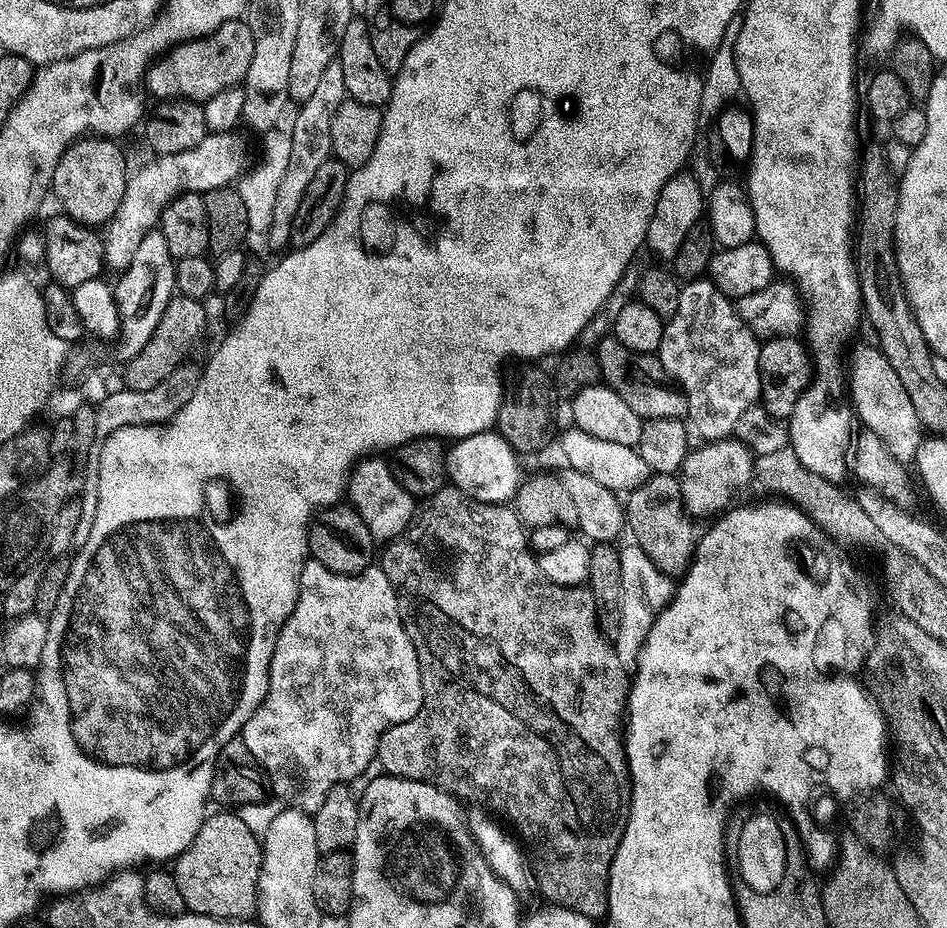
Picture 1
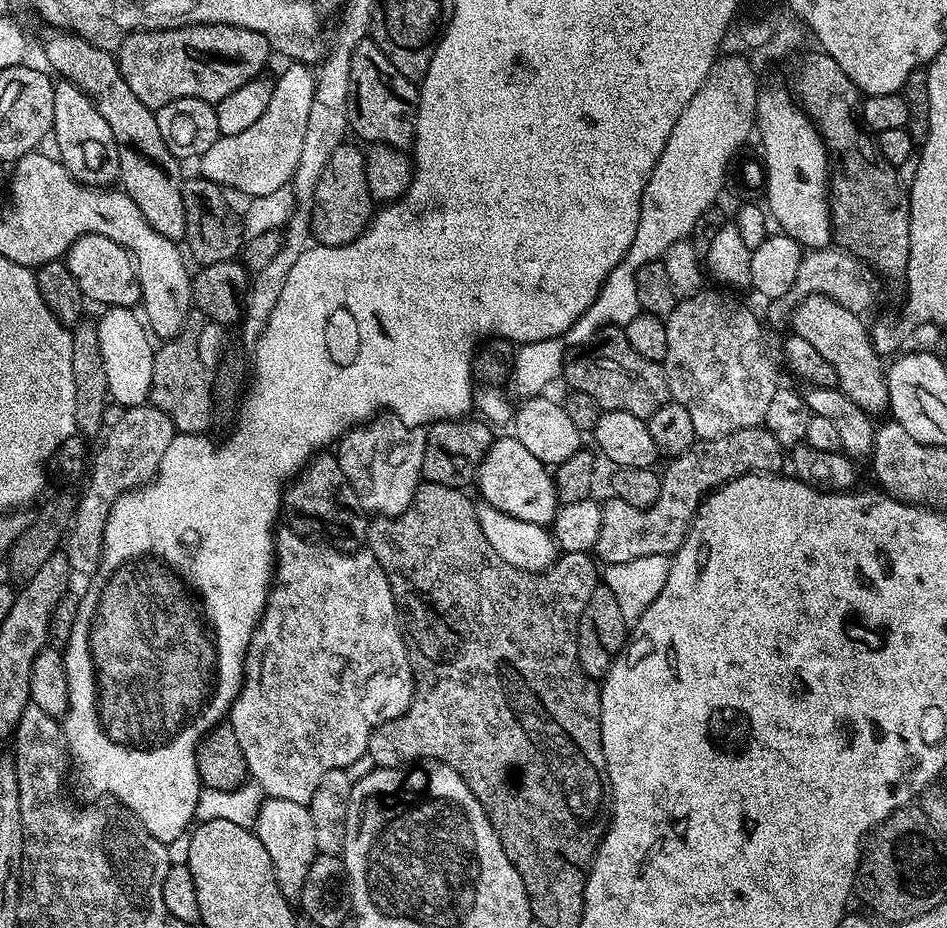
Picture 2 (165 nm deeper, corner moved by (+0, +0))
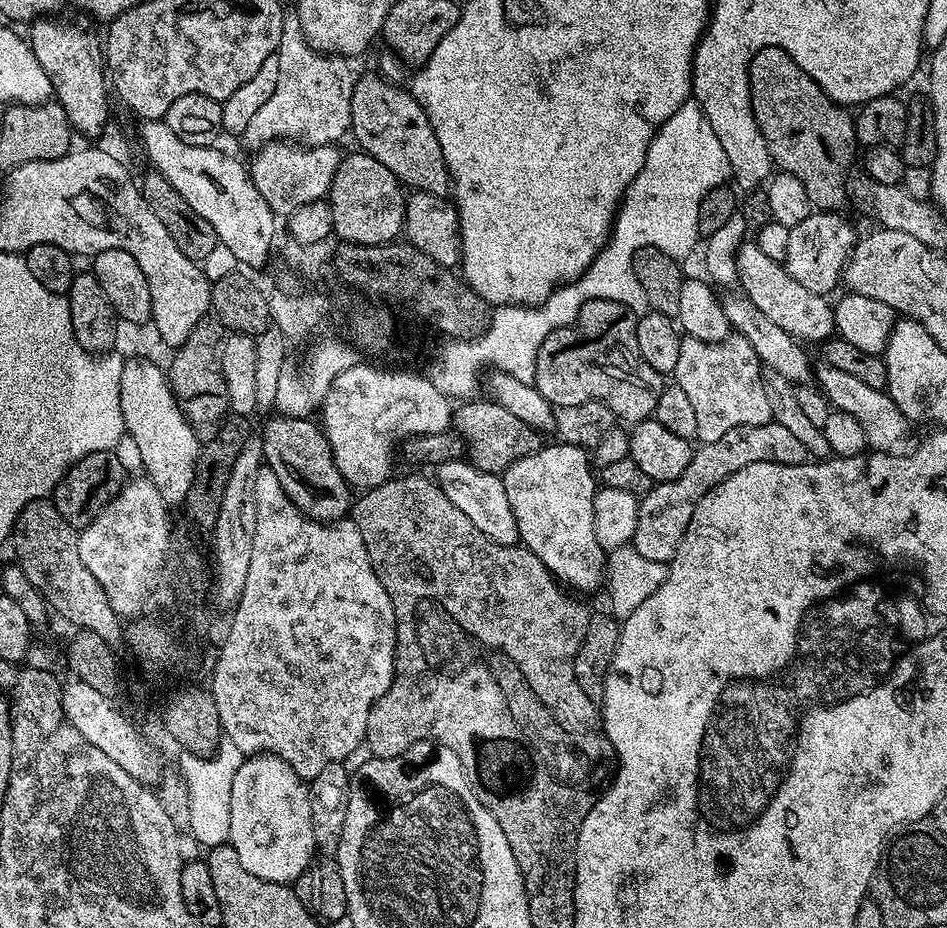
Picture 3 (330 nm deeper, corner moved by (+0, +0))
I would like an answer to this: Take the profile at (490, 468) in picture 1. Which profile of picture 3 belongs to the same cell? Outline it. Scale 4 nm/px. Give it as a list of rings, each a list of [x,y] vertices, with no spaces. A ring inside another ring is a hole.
[[[557,442],[516,460],[503,472],[506,498],[510,498],[510,510],[518,522],[519,543],[528,548],[546,566],[561,585],[580,592],[592,592],[606,580],[606,553],[594,534],[594,498],[598,487],[594,468],[588,465],[589,453],[576,444]]]

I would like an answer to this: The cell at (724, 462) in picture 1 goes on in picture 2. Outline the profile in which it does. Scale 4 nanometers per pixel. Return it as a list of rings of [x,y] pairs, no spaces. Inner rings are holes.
[[[757,426],[755,428],[743,428],[734,430],[730,434],[722,434],[722,438],[710,438],[709,440],[697,439],[682,455],[667,461],[668,469],[663,469],[660,481],[662,490],[658,498],[646,508],[635,508],[630,502],[619,498],[603,501],[600,513],[602,514],[602,526],[598,530],[598,542],[594,549],[594,556],[601,565],[609,566],[616,563],[632,562],[634,559],[646,558],[647,555],[675,554],[680,548],[696,519],[696,511],[700,508],[702,501],[713,490],[729,480],[736,480],[740,476],[751,476],[753,474],[776,474],[786,464],[786,450],[770,434],[768,428]]]

